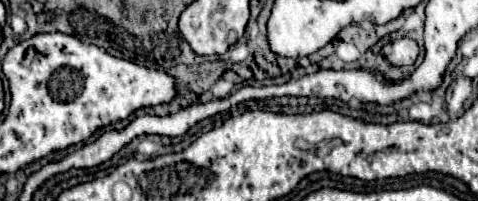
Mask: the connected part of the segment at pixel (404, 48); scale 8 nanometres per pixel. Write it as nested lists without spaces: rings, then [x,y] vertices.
[[[401,38],[401,40],[395,40],[391,44],[387,44],[383,48],[383,56],[399,66],[399,64],[413,64],[417,60],[417,54],[419,54],[419,46],[415,40],[411,38]]]

